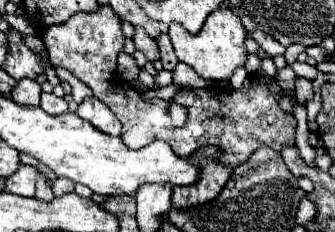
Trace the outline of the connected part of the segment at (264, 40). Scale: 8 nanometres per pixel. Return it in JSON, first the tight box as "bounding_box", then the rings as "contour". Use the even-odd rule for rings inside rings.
{"bounding_box":[251,30,285,56],"contour":[[[255,30],[251,36],[261,46],[261,50],[265,50],[269,56],[277,56],[277,54],[285,52],[285,46],[279,46],[279,42],[275,42],[275,38],[271,38],[269,34],[265,34],[261,30]]]}

